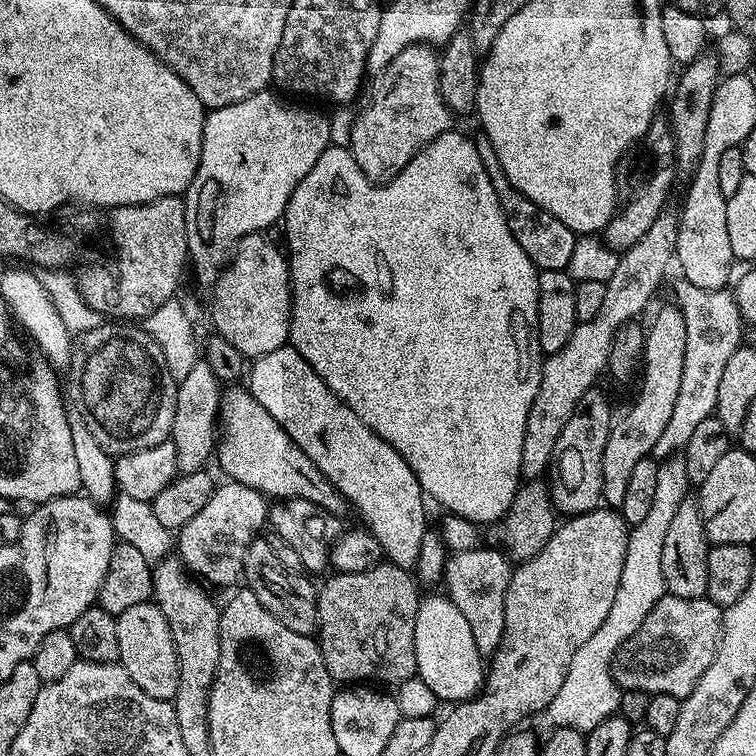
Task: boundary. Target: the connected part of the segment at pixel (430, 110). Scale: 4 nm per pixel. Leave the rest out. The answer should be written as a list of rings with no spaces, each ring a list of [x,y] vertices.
[[[425,43],[412,44],[402,50],[384,72],[379,73],[377,80],[380,81],[376,84],[372,101],[364,109],[359,109],[355,117],[347,147],[354,162],[358,162],[362,174],[366,174],[372,184],[385,184],[407,166],[414,154],[421,152],[427,144],[434,142],[434,138],[453,127],[454,113],[444,104],[440,93],[440,61],[435,47]]]

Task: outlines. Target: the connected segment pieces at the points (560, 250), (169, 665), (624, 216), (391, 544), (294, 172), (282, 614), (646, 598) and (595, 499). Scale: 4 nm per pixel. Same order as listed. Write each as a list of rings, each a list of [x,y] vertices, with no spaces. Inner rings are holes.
[[[480,130],[477,133],[475,133],[474,139],[478,158],[482,158],[482,166],[486,166],[486,174],[490,174],[490,182],[494,182],[494,190],[498,194],[498,202],[502,206],[504,217],[510,226],[510,234],[514,234],[518,246],[522,246],[522,250],[526,250],[530,262],[535,264],[537,269],[567,269],[570,254],[574,251],[577,233],[572,232],[570,226],[566,226],[566,222],[558,222],[558,218],[554,218],[554,214],[546,214],[546,210],[534,206],[534,202],[530,202],[530,198],[526,198],[520,193],[510,182],[510,178],[506,178],[505,164],[498,162],[497,148],[490,146],[488,132]]]
[[[155,602],[130,606],[130,610],[122,610],[122,614],[116,617],[118,626],[118,654],[120,655],[119,663],[130,674],[134,686],[138,690],[146,690],[150,698],[159,700],[175,701],[178,694],[178,654],[174,650],[174,638],[170,638],[170,625],[166,623],[166,614]]]
[[[664,118],[653,120],[648,128],[646,143],[648,143],[649,154],[656,156],[660,165],[649,174],[648,180],[642,181],[637,188],[635,185],[634,191],[623,201],[619,211],[602,229],[604,245],[618,254],[630,250],[630,246],[634,246],[634,242],[638,242],[638,238],[642,238],[642,234],[646,234],[646,230],[650,230],[654,218],[658,218],[658,214],[662,214],[669,207],[668,195],[672,192],[672,183],[678,180],[678,173],[673,167],[676,162],[676,151],[674,150],[674,134],[671,123]]]
[[[285,346],[255,357],[246,376],[246,387],[270,412],[270,418],[286,430],[302,454],[322,470],[355,511],[356,508],[360,511],[363,527],[378,538],[384,547],[387,563],[415,569],[426,531],[426,493],[420,489],[414,470],[410,470],[402,454],[374,434],[374,430],[370,430],[370,426],[366,426],[366,422],[362,422],[346,402],[338,399],[296,348]]]
[[[270,90],[256,92],[250,98],[239,100],[230,106],[211,109],[204,119],[202,154],[199,156],[198,170],[190,182],[187,192],[183,193],[184,213],[186,214],[186,242],[188,243],[188,258],[190,268],[196,271],[196,276],[206,288],[213,287],[217,278],[223,271],[223,266],[231,257],[231,251],[237,242],[248,233],[264,232],[270,224],[276,223],[283,217],[285,206],[287,206],[293,191],[297,188],[298,182],[302,180],[313,169],[314,163],[321,157],[321,154],[331,145],[329,136],[330,119],[312,108],[306,108],[298,104],[292,104],[282,100],[271,93]]]
[[[257,538],[246,550],[242,580],[247,591],[252,592],[258,598],[258,602],[262,602],[262,606],[266,606],[266,610],[270,610],[270,614],[274,614],[274,618],[278,618],[278,622],[286,626],[286,630],[315,637],[320,627],[316,601],[318,588],[307,579],[311,580],[307,575],[291,572],[286,570],[286,566],[282,566],[278,554],[274,554],[271,539]]]
[[[677,454],[659,461],[658,483],[654,502],[643,522],[631,525],[626,546],[626,562],[622,566],[622,578],[618,582],[618,594],[614,594],[614,603],[610,605],[610,614],[598,630],[574,653],[570,661],[570,670],[566,670],[566,679],[558,694],[549,702],[546,715],[557,728],[573,728],[587,734],[606,718],[617,715],[620,707],[622,689],[612,677],[612,661],[616,651],[646,622],[646,614],[666,595],[662,578],[662,541],[666,538],[666,529],[674,519],[681,502],[689,499],[690,485],[686,474],[686,462],[683,455]]]
[[[599,390],[585,394],[578,402],[574,414],[570,414],[570,422],[566,422],[558,438],[559,451],[554,457],[556,481],[551,481],[550,484],[552,507],[557,513],[571,518],[601,507],[603,501],[602,452],[606,447],[609,427],[613,420],[612,408]]]

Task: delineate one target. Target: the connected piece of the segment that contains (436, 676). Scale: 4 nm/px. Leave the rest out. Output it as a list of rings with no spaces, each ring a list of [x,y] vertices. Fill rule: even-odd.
[[[446,594],[425,595],[414,618],[416,676],[430,686],[437,701],[463,702],[479,696],[486,683],[486,660],[474,642],[474,633],[462,610]]]

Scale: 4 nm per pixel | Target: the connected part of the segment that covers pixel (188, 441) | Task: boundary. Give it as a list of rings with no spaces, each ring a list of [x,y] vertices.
[[[205,362],[191,367],[190,374],[177,383],[176,401],[174,402],[174,426],[171,442],[178,454],[178,469],[181,473],[199,472],[205,467],[208,455],[213,455],[214,445],[218,440],[218,417],[222,383],[214,371]]]

